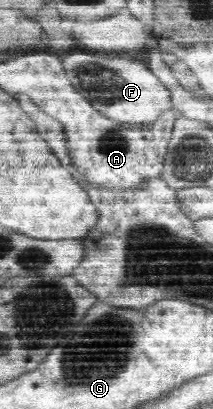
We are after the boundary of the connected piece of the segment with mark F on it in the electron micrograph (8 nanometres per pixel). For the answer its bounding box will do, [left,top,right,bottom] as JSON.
[63,50,172,124]

